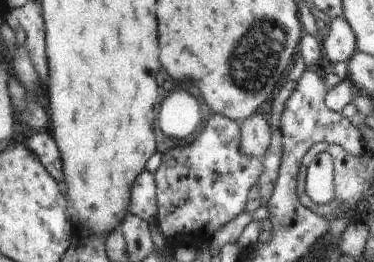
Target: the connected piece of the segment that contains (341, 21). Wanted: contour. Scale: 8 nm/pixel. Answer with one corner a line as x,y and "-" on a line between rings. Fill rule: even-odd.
343,16
330,21
330,30
323,44
325,59
334,64
348,62
358,52
353,28

